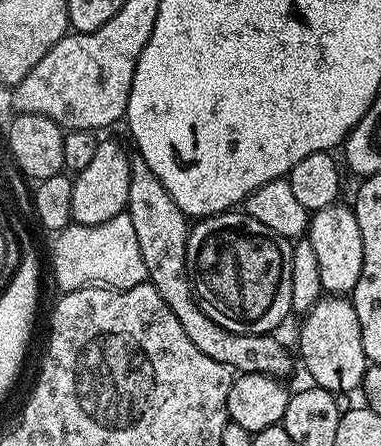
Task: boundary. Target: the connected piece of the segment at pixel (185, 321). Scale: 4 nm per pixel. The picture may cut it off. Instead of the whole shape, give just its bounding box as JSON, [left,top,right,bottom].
[125,153,291,379]

